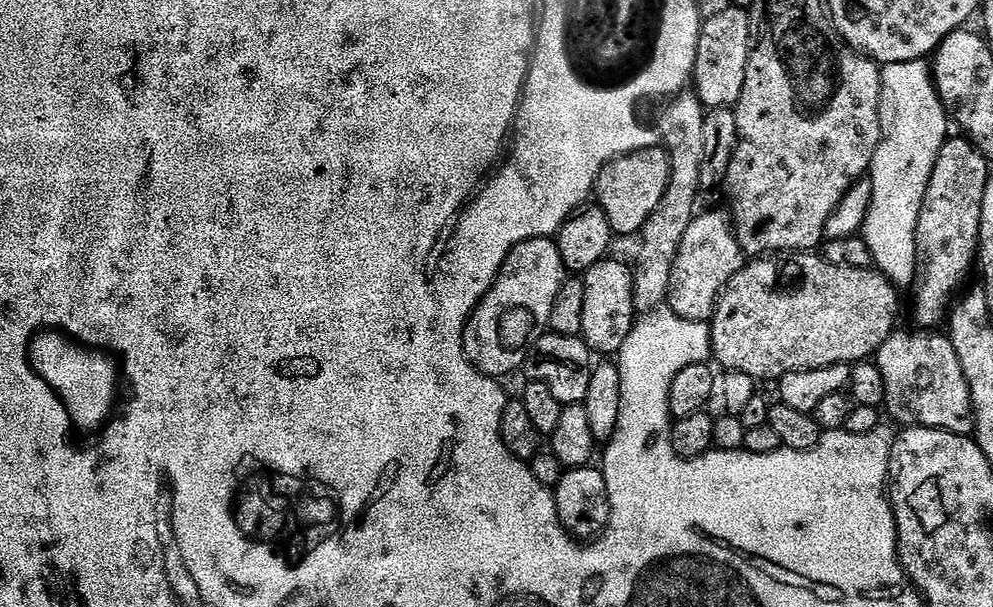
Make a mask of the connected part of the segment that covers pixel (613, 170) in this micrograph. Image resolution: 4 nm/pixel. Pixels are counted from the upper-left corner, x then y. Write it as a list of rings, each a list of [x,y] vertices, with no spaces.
[[[663,147],[643,148],[610,161],[596,179],[594,189],[595,203],[606,214],[613,233],[617,237],[635,237],[644,223],[658,210],[658,202],[662,202],[662,194],[666,194],[666,186],[670,182],[670,158]]]

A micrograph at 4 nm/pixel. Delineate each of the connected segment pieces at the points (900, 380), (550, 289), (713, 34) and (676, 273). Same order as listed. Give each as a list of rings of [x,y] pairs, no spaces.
[[[893,330],[886,342],[874,357],[876,368],[882,374],[882,404],[900,426],[915,426],[917,428],[937,428],[943,432],[953,432],[959,436],[972,436],[974,432],[974,417],[972,415],[972,399],[966,378],[960,369],[958,354],[954,354],[954,346],[948,341],[947,335],[936,330],[915,330],[916,332],[900,332]]]
[[[555,239],[527,240],[517,246],[500,267],[500,273],[496,275],[492,288],[480,299],[480,305],[468,317],[468,324],[464,327],[464,353],[469,362],[478,371],[493,378],[505,378],[515,368],[516,371],[523,369],[528,349],[538,337],[545,335],[554,298],[558,298],[558,290],[565,279],[566,269]]]
[[[733,6],[701,23],[694,69],[694,95],[705,109],[732,108],[742,94],[748,54],[754,40],[754,32],[752,36],[752,28],[748,25],[748,15],[745,9]]]
[[[703,212],[693,216],[690,226],[686,226],[682,246],[678,246],[678,258],[674,258],[666,301],[667,307],[678,318],[699,324],[711,321],[712,313],[716,311],[716,301],[724,287],[746,263],[744,252],[736,241],[729,213]]]

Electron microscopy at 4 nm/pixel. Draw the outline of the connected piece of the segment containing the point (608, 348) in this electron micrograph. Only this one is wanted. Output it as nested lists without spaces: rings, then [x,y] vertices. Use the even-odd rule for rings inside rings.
[[[605,258],[582,273],[586,302],[582,306],[582,330],[580,336],[593,353],[608,358],[619,353],[620,347],[632,333],[633,324],[637,323],[638,313],[634,306],[634,282],[632,268],[620,260]]]

